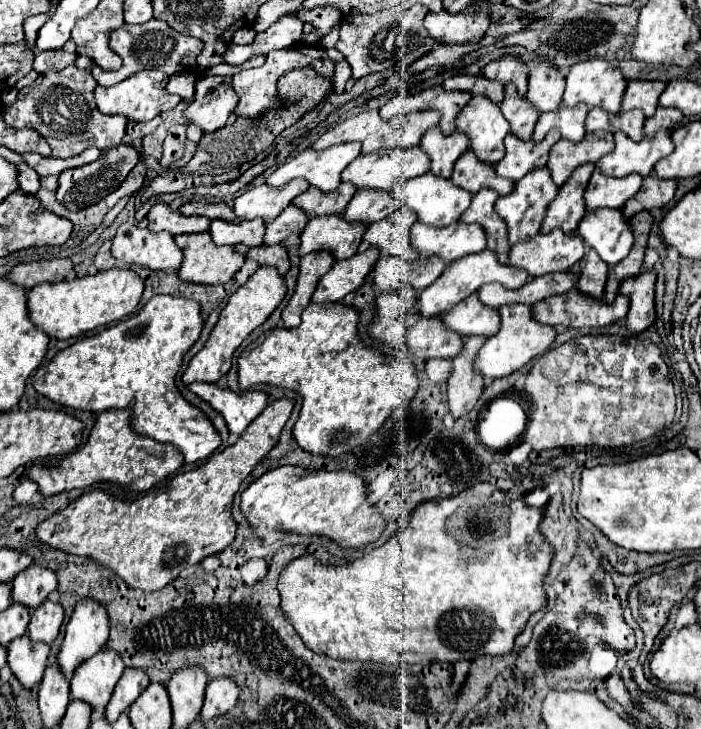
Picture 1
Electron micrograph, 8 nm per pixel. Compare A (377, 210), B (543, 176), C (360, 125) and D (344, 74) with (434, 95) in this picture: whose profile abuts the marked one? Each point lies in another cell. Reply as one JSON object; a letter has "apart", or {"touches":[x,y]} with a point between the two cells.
{"A":"apart","B":"apart","C":{"touches":[410,112]},"D":"apart"}

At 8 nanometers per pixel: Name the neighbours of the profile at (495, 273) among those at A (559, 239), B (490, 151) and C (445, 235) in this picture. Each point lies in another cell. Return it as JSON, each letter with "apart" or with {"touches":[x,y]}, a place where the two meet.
{"A":{"touches":[521,268]},"B":"apart","C":{"touches":[466,255]}}

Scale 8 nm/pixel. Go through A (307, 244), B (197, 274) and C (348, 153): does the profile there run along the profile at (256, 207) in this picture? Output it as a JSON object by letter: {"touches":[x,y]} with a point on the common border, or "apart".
{"A":"apart","B":"apart","C":{"touches":[288,182]}}

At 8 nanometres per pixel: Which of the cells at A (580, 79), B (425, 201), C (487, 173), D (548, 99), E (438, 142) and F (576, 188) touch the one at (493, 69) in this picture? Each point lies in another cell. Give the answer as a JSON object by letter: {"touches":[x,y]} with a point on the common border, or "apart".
{"A":"apart","B":"apart","C":"apart","D":{"touches":[528,84]},"E":"apart","F":"apart"}

